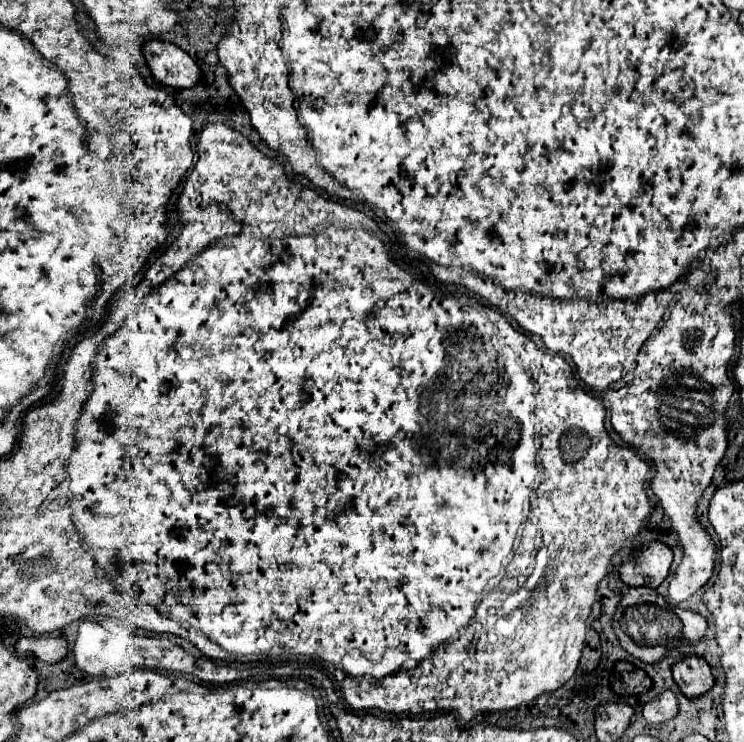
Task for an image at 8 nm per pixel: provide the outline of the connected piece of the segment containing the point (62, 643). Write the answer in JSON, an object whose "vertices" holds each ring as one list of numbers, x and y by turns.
{"vertices":[[30,636,20,638,16,642,18,654,34,654,38,660,44,662,58,662,66,656,68,642,64,638,46,638,46,636]]}

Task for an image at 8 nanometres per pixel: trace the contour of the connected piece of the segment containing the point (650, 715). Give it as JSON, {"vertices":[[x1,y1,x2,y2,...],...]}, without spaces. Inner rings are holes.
{"vertices":[[662,692,656,700,644,704,642,716,650,726,662,726,678,714,678,702,674,692]]}

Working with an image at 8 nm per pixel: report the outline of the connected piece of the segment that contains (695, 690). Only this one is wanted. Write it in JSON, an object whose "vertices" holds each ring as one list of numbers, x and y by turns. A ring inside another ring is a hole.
{"vertices":[[696,656,678,662,672,674,674,674,674,682,678,684,680,692,686,698,700,698,714,686,714,676,710,666,706,664,706,660]]}

